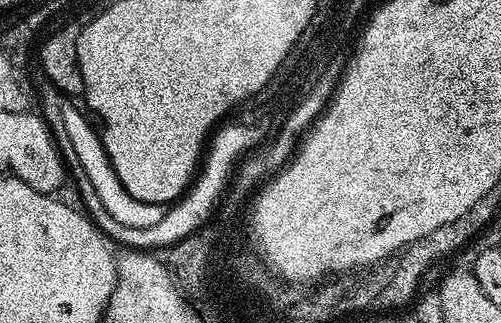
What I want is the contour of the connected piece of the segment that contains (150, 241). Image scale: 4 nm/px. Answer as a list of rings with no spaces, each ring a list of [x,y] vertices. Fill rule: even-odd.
[[[57,100],[48,102],[43,109],[40,109],[40,116],[50,128],[50,134],[62,164],[66,166],[67,170],[73,171],[72,185],[74,181],[79,195],[82,196],[83,203],[81,202],[81,204],[84,206],[90,220],[98,226],[99,230],[111,242],[119,241],[120,244],[126,245],[122,247],[129,247],[134,251],[155,251],[166,246],[175,245],[186,237],[195,236],[201,230],[198,228],[219,208],[240,158],[259,144],[258,133],[252,126],[223,124],[213,134],[212,140],[209,142],[208,152],[200,165],[200,172],[193,178],[192,184],[186,192],[167,208],[164,219],[160,219],[160,223],[152,223],[152,227],[124,227],[124,223],[116,223],[116,219],[112,219],[112,215],[108,215],[108,211],[104,211],[104,203],[100,203],[88,175],[84,175],[84,171],[78,168],[78,160],[75,159],[72,151],[72,142],[68,139],[68,130],[64,127],[64,118],[60,116],[59,102]]]

